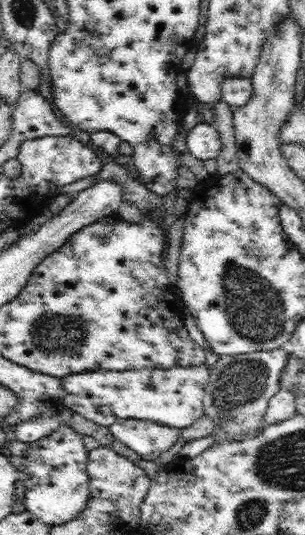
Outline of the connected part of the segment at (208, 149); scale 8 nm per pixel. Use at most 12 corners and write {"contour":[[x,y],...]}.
{"contour":[[210,124],[187,132],[186,145],[200,161],[216,159],[221,133]]}

